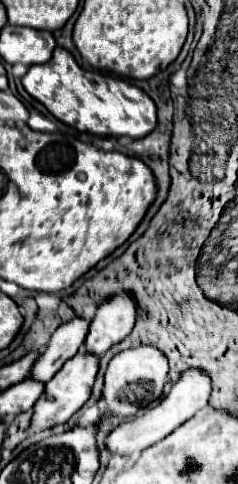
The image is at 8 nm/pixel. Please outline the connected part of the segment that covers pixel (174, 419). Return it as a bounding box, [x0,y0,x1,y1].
[106,369,210,455]

